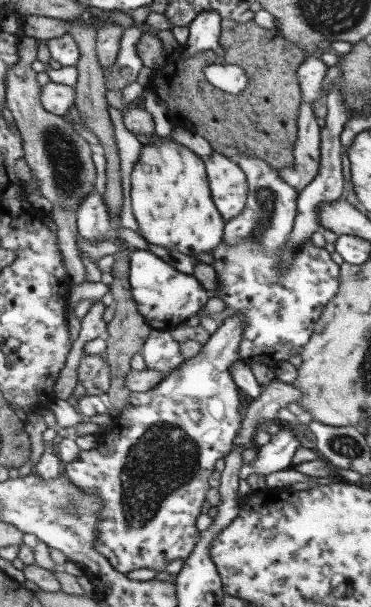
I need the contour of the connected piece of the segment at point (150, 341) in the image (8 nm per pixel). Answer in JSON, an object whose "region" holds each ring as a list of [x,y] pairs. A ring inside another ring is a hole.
{"region":[[[154,328],[145,341],[142,354],[147,363],[147,369],[157,371],[172,371],[179,368],[186,361],[181,353],[182,342],[177,342],[169,330]]]}

